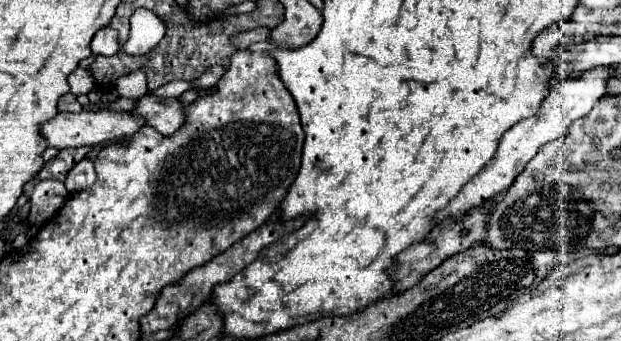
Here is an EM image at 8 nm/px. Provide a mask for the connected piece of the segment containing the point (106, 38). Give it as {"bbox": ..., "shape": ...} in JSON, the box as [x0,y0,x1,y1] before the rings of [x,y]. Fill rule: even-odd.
{"bbox":[90,27,120,55],"shape":[[[102,27],[100,31],[96,31],[90,47],[94,55],[114,55],[120,49],[118,31],[112,27]]]}

